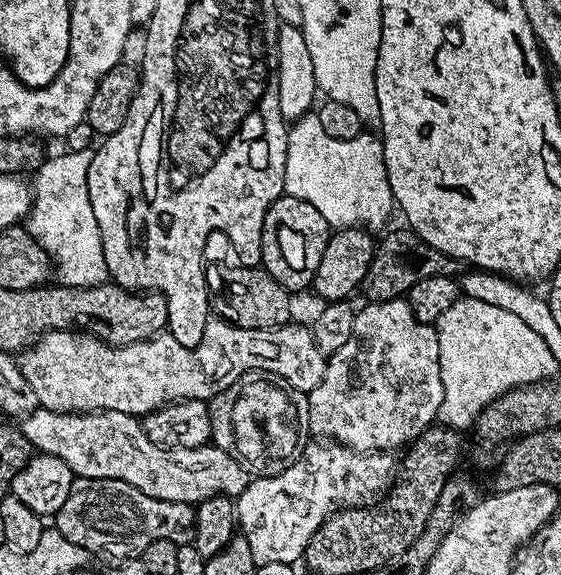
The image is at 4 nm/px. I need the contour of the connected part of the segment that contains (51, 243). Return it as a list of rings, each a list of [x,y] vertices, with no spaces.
[[[69,151],[66,155],[46,158],[32,176],[33,206],[29,208],[27,226],[31,237],[49,255],[55,268],[55,279],[62,287],[94,287],[109,279],[107,261],[103,257],[103,241],[99,233],[99,221],[91,209],[91,197],[87,189],[87,169],[93,160],[93,151]]]

